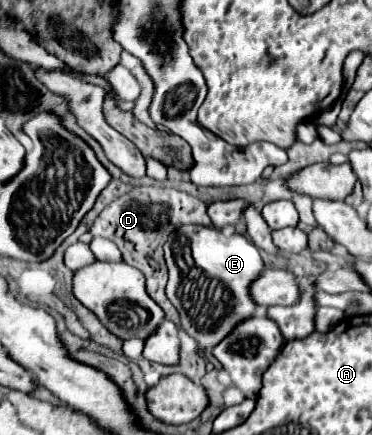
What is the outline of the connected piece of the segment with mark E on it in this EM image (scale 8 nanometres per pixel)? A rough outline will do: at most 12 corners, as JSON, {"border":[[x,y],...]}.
{"border":[[231,227],[165,242],[181,330],[213,350],[255,314],[259,248]]}

